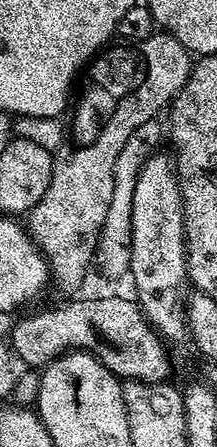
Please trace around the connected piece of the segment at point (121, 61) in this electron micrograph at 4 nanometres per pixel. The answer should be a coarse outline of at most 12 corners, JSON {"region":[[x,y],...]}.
{"region":[[164,30],[88,65],[67,146],[27,213],[52,283],[94,263],[115,160],[187,82]]}

